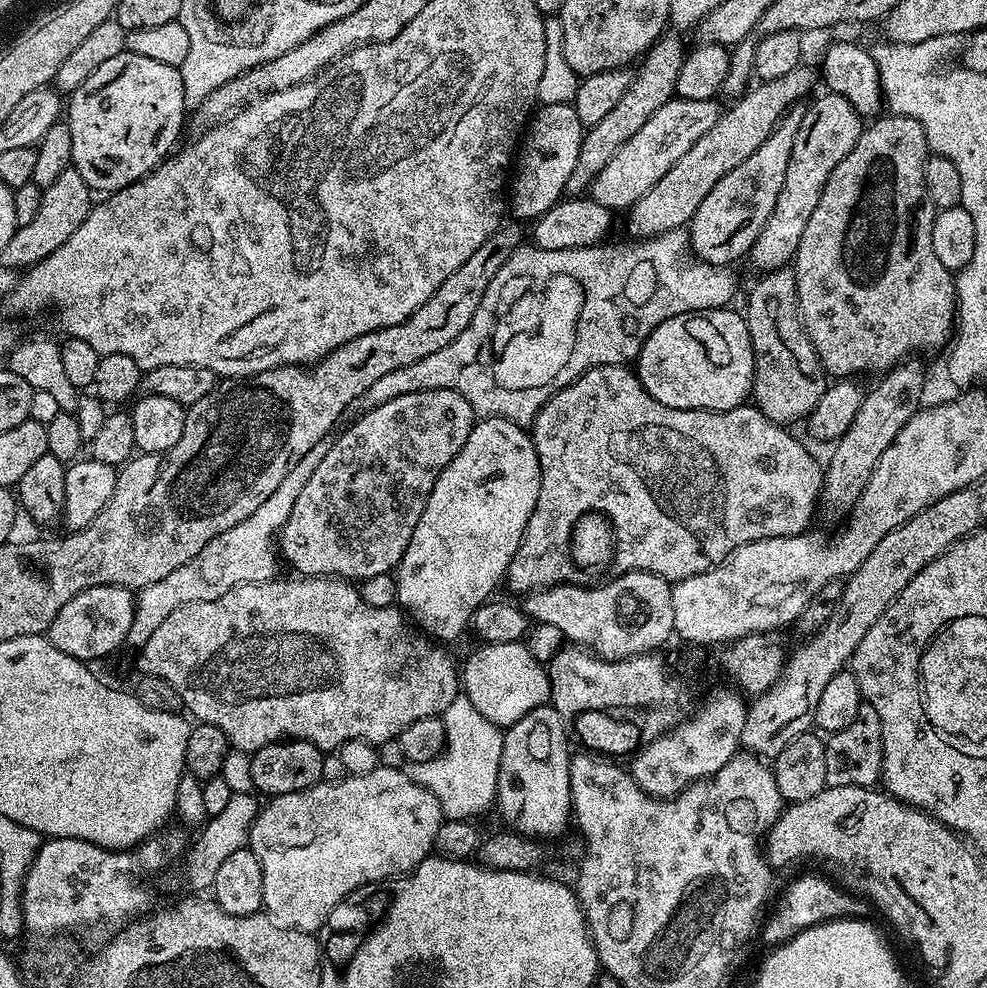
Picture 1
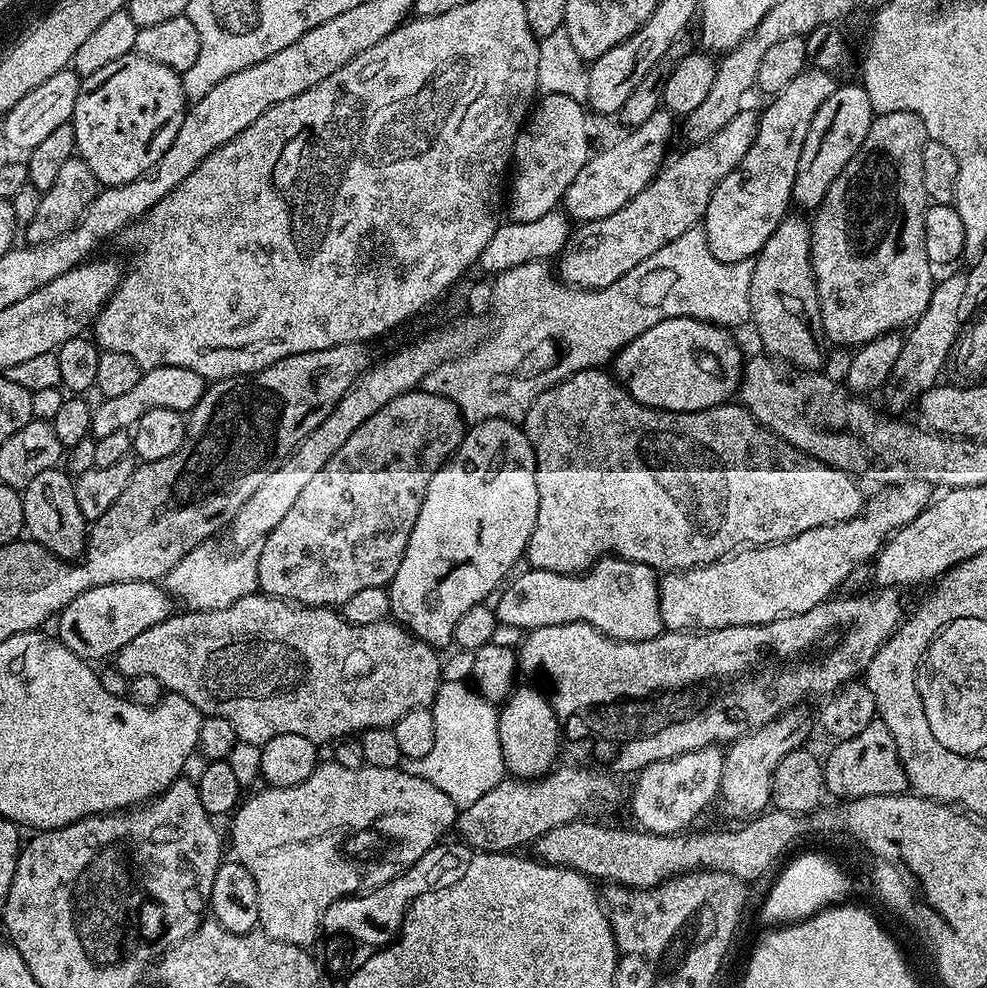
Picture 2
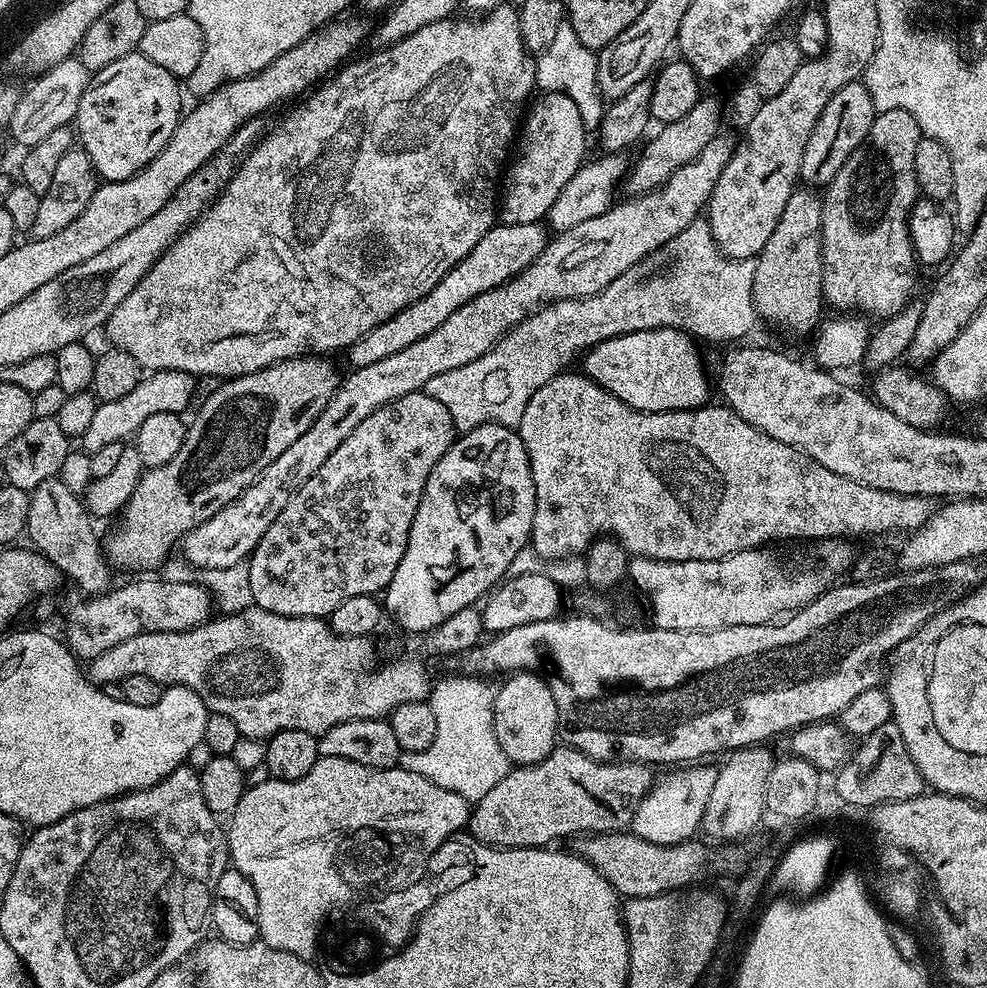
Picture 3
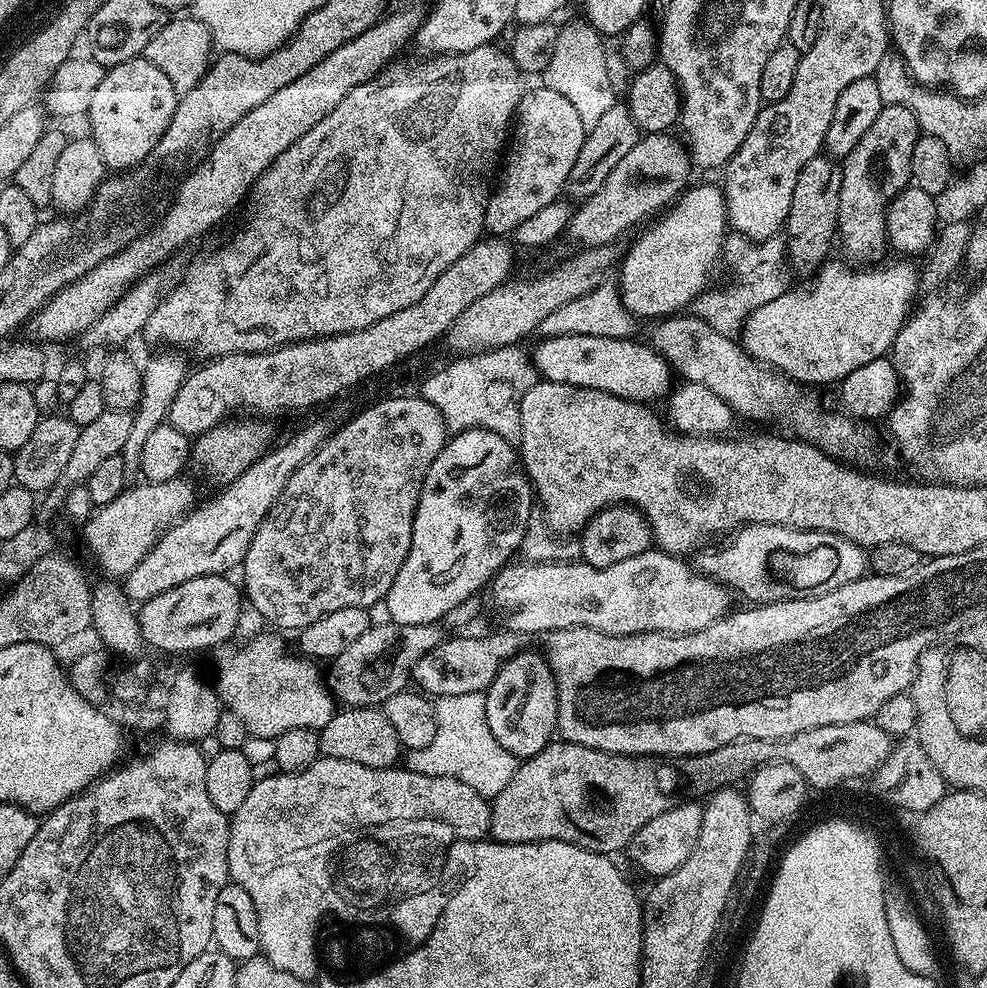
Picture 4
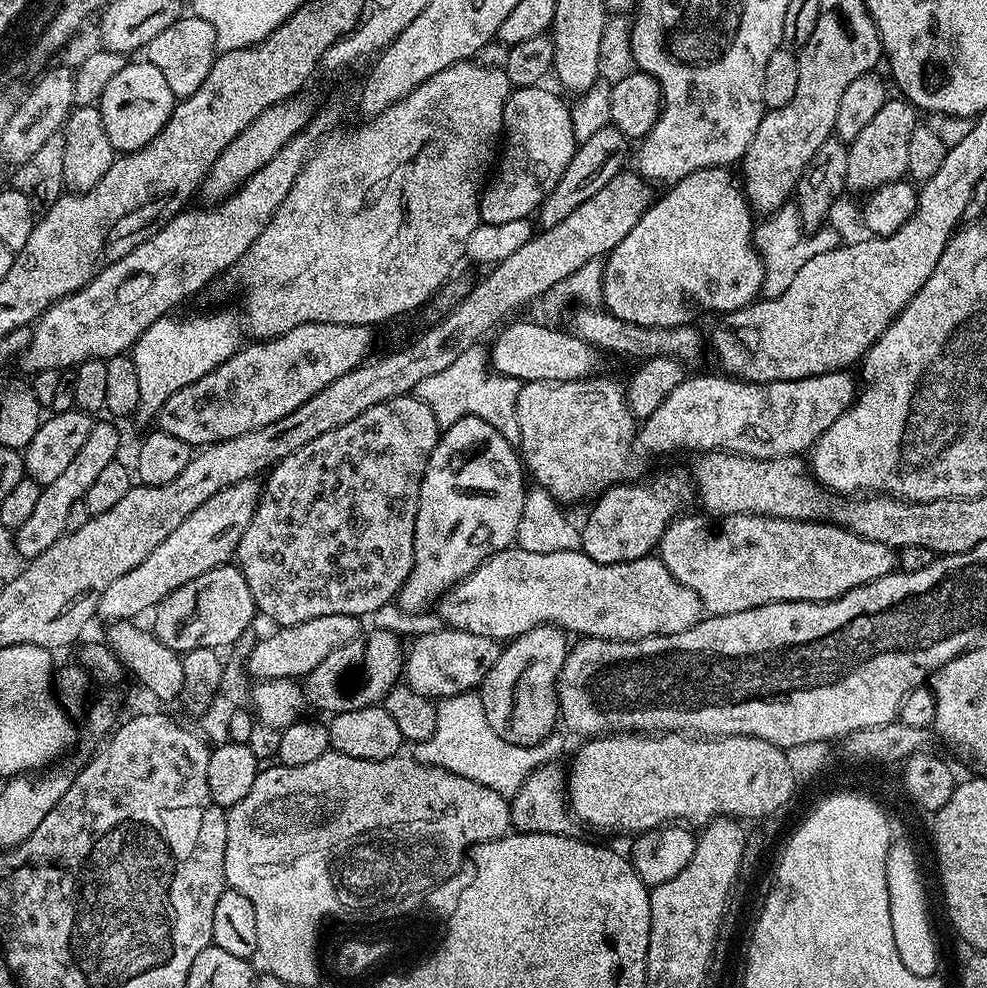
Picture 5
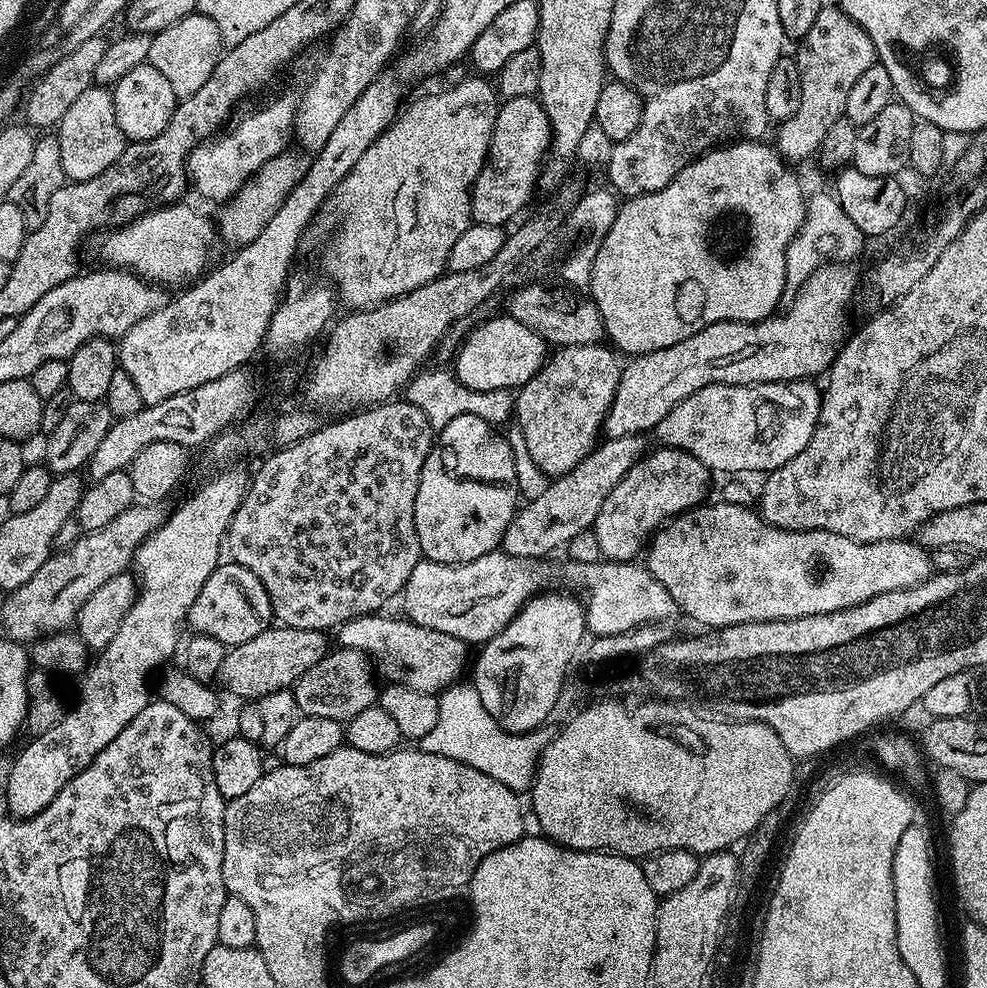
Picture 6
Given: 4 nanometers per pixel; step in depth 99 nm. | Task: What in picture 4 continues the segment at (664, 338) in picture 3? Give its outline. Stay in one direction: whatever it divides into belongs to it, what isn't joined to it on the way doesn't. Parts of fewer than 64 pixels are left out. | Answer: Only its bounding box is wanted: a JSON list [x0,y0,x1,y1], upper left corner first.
[530,334,674,405]

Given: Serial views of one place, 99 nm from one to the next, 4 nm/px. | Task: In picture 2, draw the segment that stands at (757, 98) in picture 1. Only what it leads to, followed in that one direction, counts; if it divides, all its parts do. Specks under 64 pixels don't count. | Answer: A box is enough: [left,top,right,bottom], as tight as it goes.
[558,110,758,290]

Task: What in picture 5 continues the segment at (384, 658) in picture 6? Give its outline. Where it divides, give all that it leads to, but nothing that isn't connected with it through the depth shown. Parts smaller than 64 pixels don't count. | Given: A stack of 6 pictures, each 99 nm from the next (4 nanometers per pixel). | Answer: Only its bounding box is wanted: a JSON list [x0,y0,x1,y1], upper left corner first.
[402,626,501,698]

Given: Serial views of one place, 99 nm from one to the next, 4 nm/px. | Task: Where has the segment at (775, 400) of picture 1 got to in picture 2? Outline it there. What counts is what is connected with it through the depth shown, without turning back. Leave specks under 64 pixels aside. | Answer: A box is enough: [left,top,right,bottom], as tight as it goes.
[750,214,826,372]

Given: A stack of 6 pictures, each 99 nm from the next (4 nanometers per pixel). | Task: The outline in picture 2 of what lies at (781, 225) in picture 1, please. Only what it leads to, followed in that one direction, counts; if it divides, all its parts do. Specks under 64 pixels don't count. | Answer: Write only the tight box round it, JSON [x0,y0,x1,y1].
[792,83,873,210]

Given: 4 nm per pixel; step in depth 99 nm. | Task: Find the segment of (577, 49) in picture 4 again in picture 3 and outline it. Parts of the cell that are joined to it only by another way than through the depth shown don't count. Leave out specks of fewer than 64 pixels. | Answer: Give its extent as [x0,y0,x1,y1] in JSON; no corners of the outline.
[535,22,605,129]

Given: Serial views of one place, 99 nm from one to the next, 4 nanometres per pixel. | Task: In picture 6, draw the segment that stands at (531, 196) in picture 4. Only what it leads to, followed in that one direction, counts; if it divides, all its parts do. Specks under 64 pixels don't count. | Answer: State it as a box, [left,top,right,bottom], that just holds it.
[472,95,552,226]

